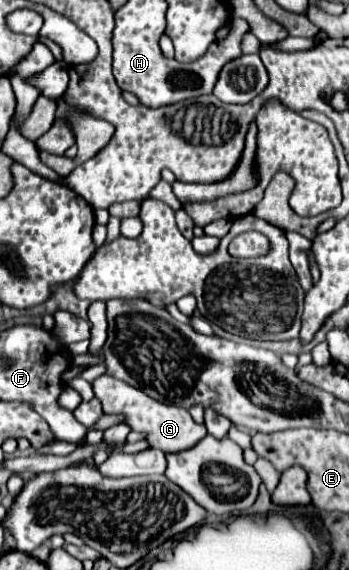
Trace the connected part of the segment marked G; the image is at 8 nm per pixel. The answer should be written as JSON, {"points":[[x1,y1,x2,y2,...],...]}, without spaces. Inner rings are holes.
{"points":[[108,374,98,376,92,382,94,394,96,398,102,402,102,410,104,414,122,414,124,416,124,424,128,425,133,431,144,432,146,440,152,448,164,450,166,454,170,452,180,452,180,450,188,450,190,446,194,446,196,442,200,442,208,432,204,424,196,424,190,416,188,410,178,408,178,406,168,406,162,404,150,396,146,396,144,392,140,392,138,388,116,380]]}

